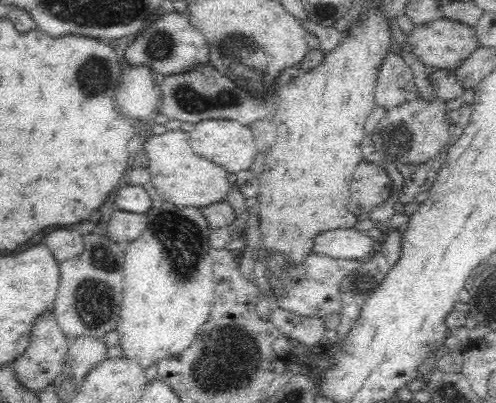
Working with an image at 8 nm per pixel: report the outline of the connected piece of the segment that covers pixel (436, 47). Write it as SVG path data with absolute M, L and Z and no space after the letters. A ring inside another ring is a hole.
M441 17L425 25L416 26L408 35L406 44L411 53L426 66L452 71L461 67L462 63L479 49L478 40L476 31L471 26Z

